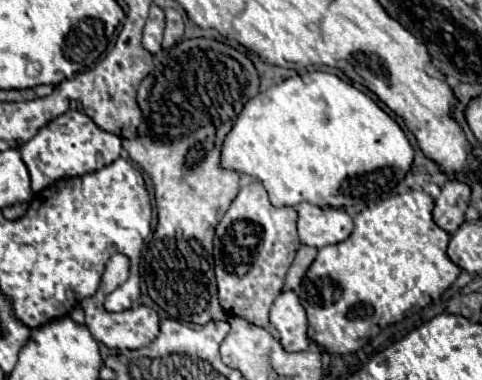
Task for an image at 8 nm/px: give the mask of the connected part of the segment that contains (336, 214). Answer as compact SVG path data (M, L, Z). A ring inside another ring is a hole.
M299 203L297 207L297 233L303 245L325 247L345 241L353 231L353 219L343 208L330 206L315 207L309 203Z

